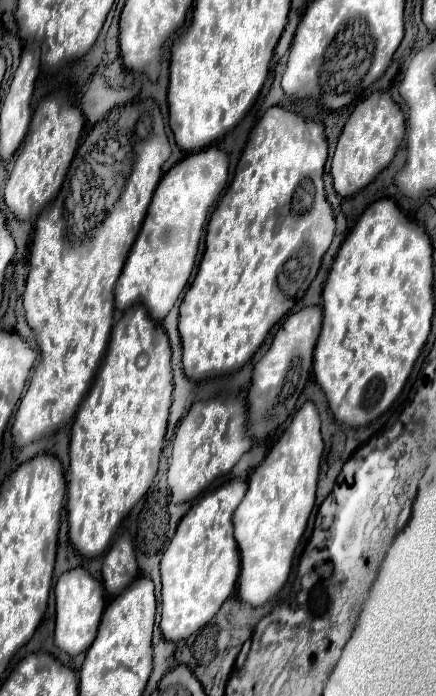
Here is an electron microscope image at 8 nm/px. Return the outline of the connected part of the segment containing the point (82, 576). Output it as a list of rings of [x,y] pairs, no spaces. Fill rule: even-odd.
[[[72,568],[58,578],[54,586],[54,596],[56,596],[56,632],[54,632],[56,646],[70,656],[86,652],[96,638],[98,624],[106,606],[102,584],[96,578],[92,578],[88,570]]]

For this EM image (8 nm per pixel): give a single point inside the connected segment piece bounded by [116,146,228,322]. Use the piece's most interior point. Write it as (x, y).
(179, 208)

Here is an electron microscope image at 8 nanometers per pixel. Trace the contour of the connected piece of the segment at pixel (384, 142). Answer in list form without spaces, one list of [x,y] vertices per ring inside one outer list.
[[[372,92],[364,98],[346,120],[332,156],[330,174],[334,178],[334,190],[346,198],[368,186],[392,162],[404,138],[404,130],[404,114],[388,92]]]

